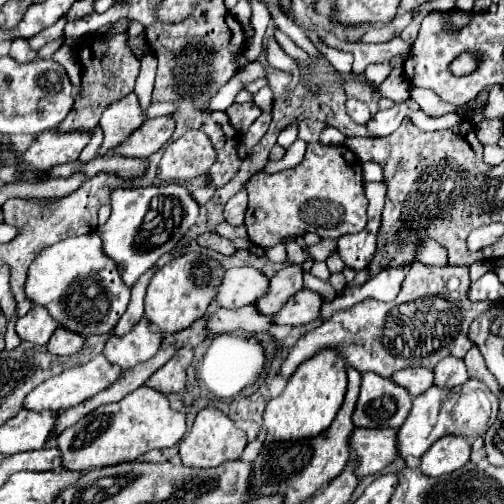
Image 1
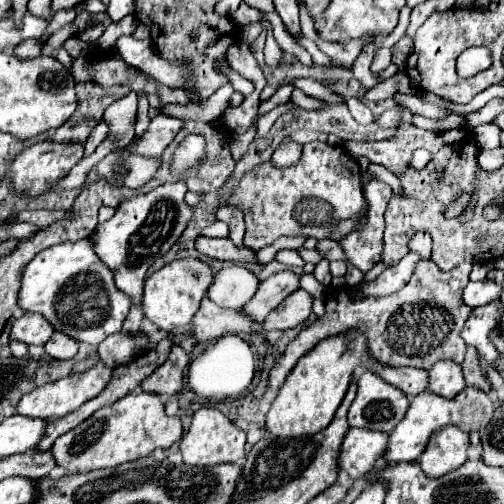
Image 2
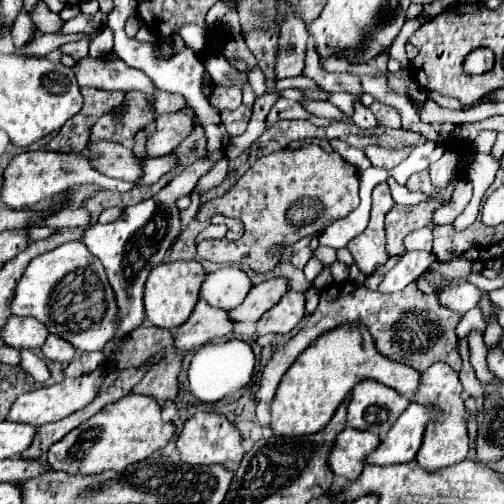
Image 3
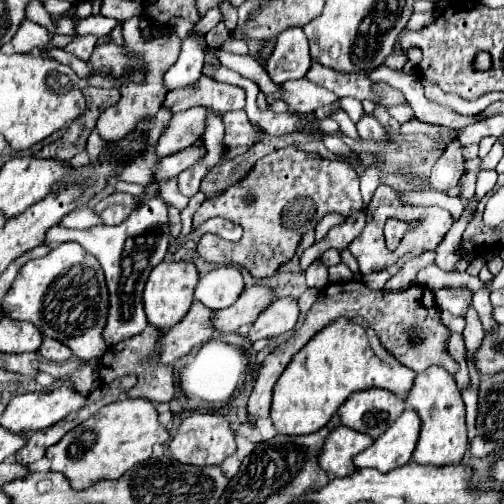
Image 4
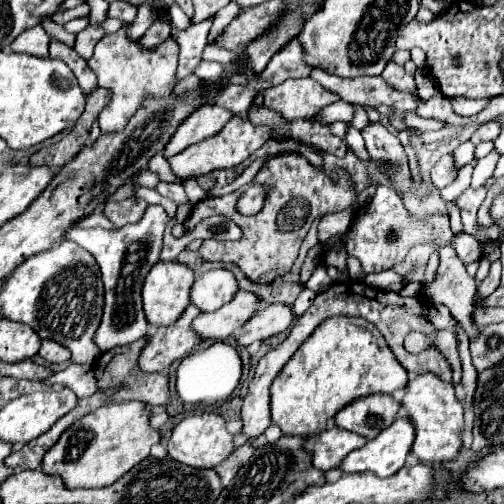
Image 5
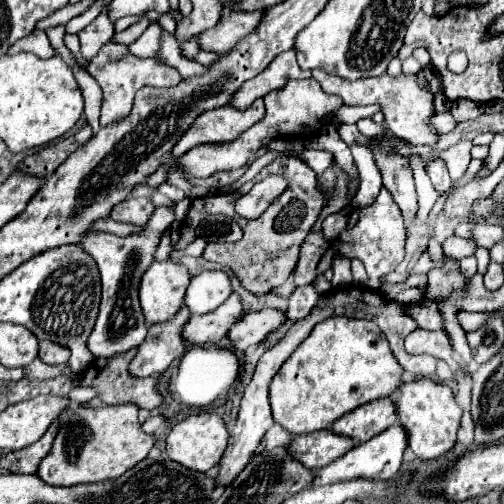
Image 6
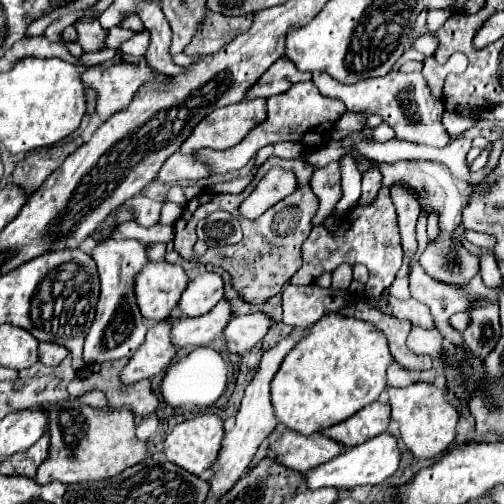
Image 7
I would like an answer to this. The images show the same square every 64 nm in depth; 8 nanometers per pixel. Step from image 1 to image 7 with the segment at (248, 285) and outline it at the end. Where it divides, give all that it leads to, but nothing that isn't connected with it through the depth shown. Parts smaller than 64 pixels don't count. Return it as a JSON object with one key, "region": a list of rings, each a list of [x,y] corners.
{"region":[[[206,272],[188,282],[178,306],[186,316],[208,314],[224,298],[224,280],[216,272]]]}

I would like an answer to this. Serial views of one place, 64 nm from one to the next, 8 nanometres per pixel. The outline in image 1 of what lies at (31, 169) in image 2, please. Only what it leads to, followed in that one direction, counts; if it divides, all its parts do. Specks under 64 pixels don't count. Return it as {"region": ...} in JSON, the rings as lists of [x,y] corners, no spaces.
{"region":[[[46,130],[36,136],[36,142],[22,154],[24,164],[30,164],[36,172],[46,172],[56,164],[66,164],[72,160],[78,160],[78,154],[90,140],[90,132],[58,132],[58,130]]]}

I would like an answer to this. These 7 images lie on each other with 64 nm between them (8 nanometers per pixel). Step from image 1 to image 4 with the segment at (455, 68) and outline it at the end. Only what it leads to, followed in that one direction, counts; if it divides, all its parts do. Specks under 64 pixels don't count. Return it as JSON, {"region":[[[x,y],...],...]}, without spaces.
{"region":[[[480,52],[480,54],[476,54],[476,58],[474,58],[474,68],[478,70],[478,72],[484,72],[484,70],[490,70],[492,68],[492,56],[488,54],[488,52]]]}

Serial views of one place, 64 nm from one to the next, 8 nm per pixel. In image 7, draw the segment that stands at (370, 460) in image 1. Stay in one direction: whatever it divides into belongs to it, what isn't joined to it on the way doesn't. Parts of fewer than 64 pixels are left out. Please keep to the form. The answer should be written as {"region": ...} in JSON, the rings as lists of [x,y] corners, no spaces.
{"region":[[[284,430],[282,438],[272,446],[272,454],[292,470],[308,472],[308,468],[318,468],[320,464],[332,460],[344,450],[344,444],[314,432],[310,436],[296,434],[294,430]]]}

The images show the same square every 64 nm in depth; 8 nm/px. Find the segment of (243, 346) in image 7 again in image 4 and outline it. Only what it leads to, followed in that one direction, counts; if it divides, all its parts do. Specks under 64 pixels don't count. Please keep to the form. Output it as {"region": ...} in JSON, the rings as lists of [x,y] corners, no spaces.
{"region":[[[286,296],[274,300],[254,322],[248,338],[260,340],[260,338],[272,338],[280,336],[284,332],[290,332],[298,322],[298,298]]]}

